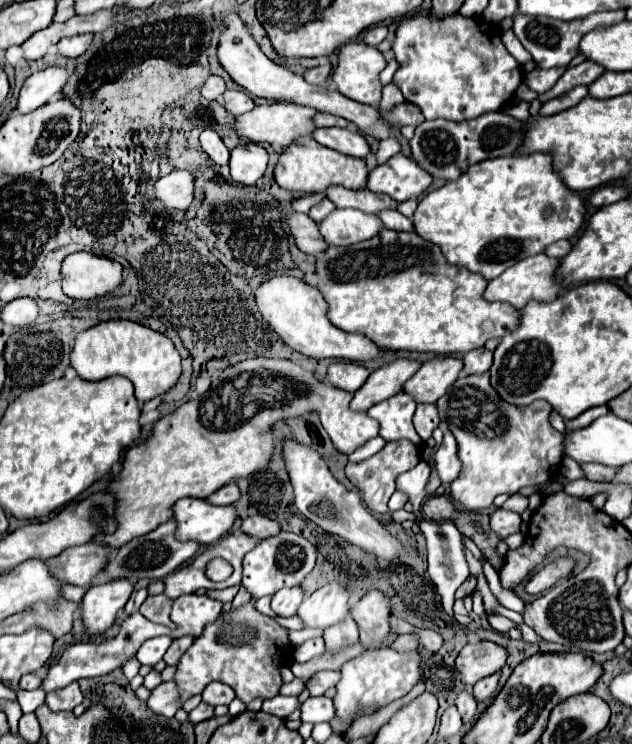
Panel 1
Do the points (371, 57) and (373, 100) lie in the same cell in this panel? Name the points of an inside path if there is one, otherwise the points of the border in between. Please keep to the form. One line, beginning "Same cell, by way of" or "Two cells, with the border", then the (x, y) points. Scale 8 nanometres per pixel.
Same cell, by way of (368, 76)

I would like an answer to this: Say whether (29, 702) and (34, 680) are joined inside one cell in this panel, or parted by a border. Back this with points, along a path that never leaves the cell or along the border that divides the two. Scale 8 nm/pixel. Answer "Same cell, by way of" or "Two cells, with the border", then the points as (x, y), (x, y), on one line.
Two cells, with the border (18, 688), (22, 690), (32, 691), (42, 687)

